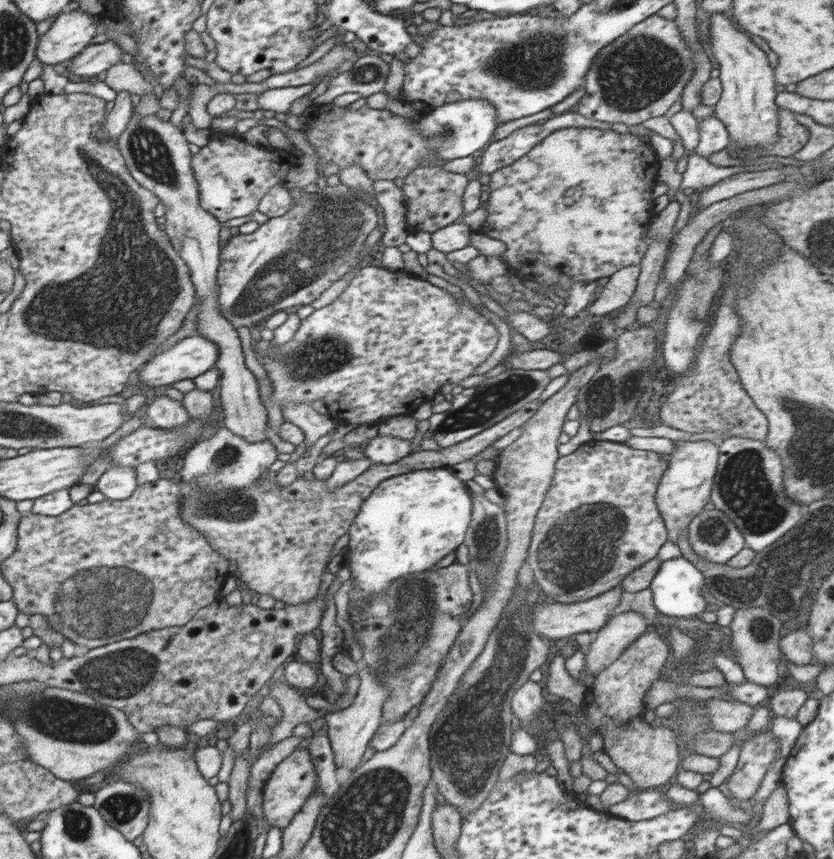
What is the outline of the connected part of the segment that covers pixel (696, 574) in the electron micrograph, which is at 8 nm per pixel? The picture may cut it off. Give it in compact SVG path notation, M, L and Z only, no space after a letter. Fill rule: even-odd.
M676 558L675 560L666 560L661 562L660 569L654 576L649 589L652 591L654 606L659 612L661 620L674 616L674 618L694 618L702 614L708 606L708 601L702 594L702 588L705 585L705 577L700 569L692 565L692 562L686 558Z

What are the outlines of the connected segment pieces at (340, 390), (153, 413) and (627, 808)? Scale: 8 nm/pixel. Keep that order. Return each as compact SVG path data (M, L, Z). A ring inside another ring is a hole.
M367 266L356 273L344 291L331 304L314 309L306 320L301 320L300 328L292 340L277 347L272 345L274 343L272 340L268 350L262 354L261 363L266 370L268 380L273 381L273 394L270 394L270 400L281 409L284 409L287 404L296 404L301 401L316 402L316 400L322 399L330 419L340 421L341 424L370 425L379 424L380 421L390 419L392 416L412 415L418 406L424 402L432 401L434 395L440 392L444 384L459 385L462 380L470 378L474 374L474 370L486 362L486 359L492 354L498 344L498 338L500 338L498 328L490 322L490 318L480 314L480 311L472 306L467 297L456 298L450 291L432 285L429 281L423 281L416 276L411 276L404 270L391 271L384 267Z
M166 395L156 396L148 405L146 416L152 420L152 427L175 429L190 422L191 416L184 405Z
M640 790L618 805L610 806L607 812L614 817L638 822L650 820L670 812L672 805L672 802L662 796L662 792Z

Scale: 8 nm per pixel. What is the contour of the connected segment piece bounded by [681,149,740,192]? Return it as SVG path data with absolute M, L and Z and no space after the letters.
M693 149L686 152L689 153L688 168L682 176L681 190L704 189L740 172L737 167L718 168L707 158L697 155Z

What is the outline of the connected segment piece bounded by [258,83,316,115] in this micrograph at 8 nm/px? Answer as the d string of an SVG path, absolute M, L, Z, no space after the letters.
M304 84L303 86L288 86L286 88L274 88L264 91L258 98L258 109L274 111L276 114L288 115L290 107L295 100L304 95L313 95L316 84Z

